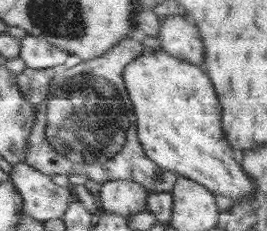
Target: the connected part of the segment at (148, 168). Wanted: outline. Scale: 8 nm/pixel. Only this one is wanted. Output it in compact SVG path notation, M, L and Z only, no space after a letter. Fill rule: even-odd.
M128 37L102 57L82 61L70 69L62 68L55 75L49 93L39 108L36 126L28 138L26 164L48 175L86 175L89 180L101 185L114 180L132 180L142 183L151 192L171 192L180 176L162 169L146 154L138 136L137 117L124 78L127 67L144 57L144 52L146 46L138 37ZM158 173L162 175L160 182L156 181Z

